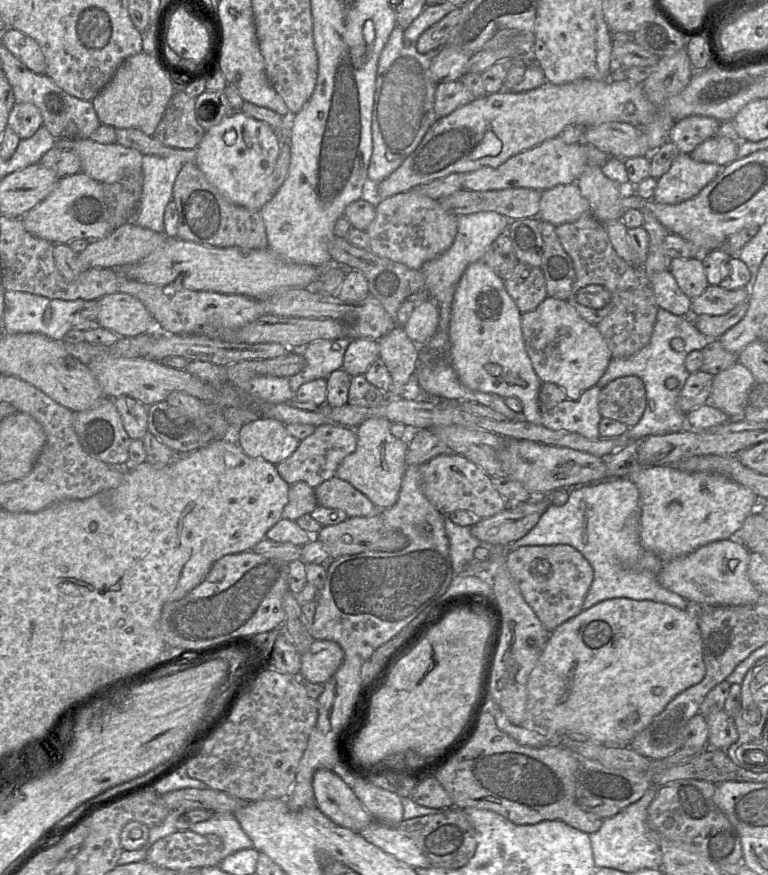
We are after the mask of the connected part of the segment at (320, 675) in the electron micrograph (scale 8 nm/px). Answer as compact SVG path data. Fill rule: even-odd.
M314 640L301 655L299 676L303 681L324 684L339 668L343 650L334 641Z

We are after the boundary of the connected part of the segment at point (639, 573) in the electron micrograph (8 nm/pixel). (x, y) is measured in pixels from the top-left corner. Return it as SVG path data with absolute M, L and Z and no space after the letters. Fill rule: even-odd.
M623 477L609 479L595 484L571 488L569 499L563 506L551 504L544 512L537 525L524 537L514 543L502 547L514 551L524 546L570 545L578 550L589 562L594 570L593 582L585 597L583 610L609 599L628 598L633 600L651 600L661 602L681 610L685 610L687 600L679 594L664 588L657 579L664 560L656 554L645 550L640 543L640 515L639 492L636 485Z

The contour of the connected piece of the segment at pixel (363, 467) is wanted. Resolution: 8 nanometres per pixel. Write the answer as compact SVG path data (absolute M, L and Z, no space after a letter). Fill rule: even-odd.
M373 417L355 428L356 450L342 460L335 473L336 477L349 482L368 497L378 509L390 508L397 502L406 469L408 438L394 437L390 425L385 417Z

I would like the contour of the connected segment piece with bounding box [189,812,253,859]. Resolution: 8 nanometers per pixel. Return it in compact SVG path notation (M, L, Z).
M214 813L209 820L194 824L189 830L200 835L218 836L223 843L223 859L239 850L253 847L252 840L241 828L234 813Z

